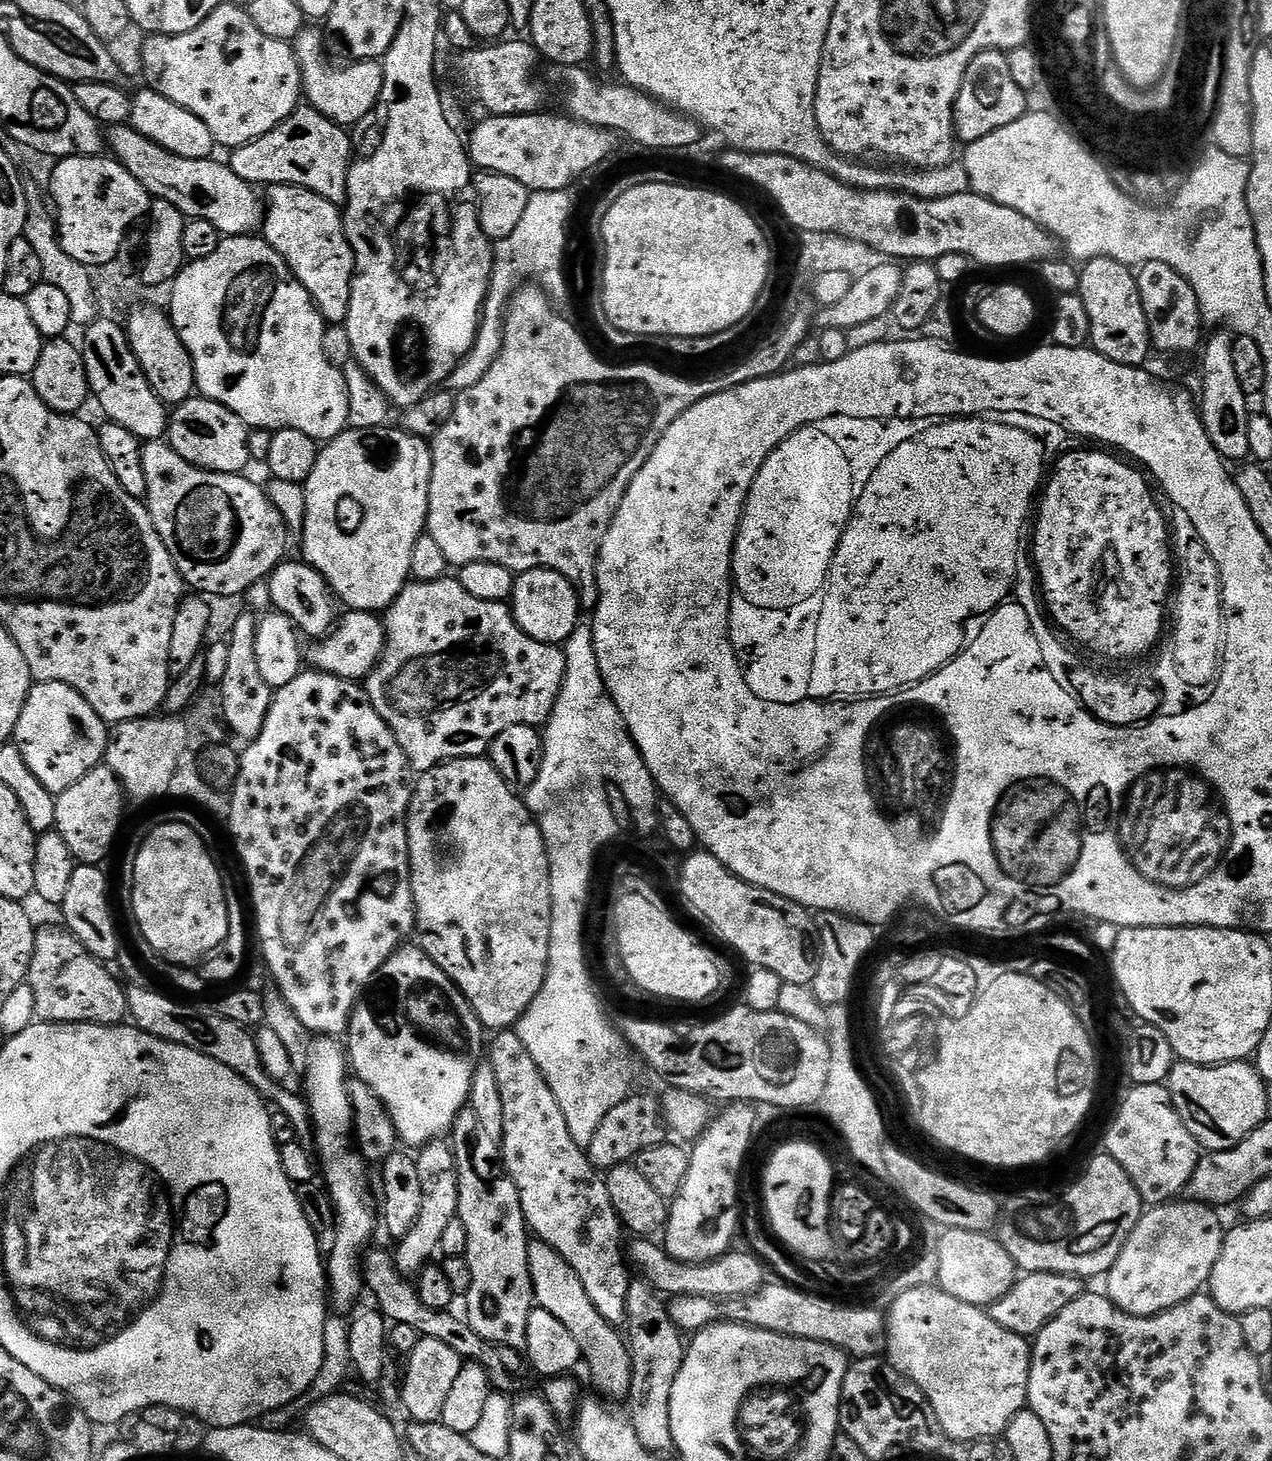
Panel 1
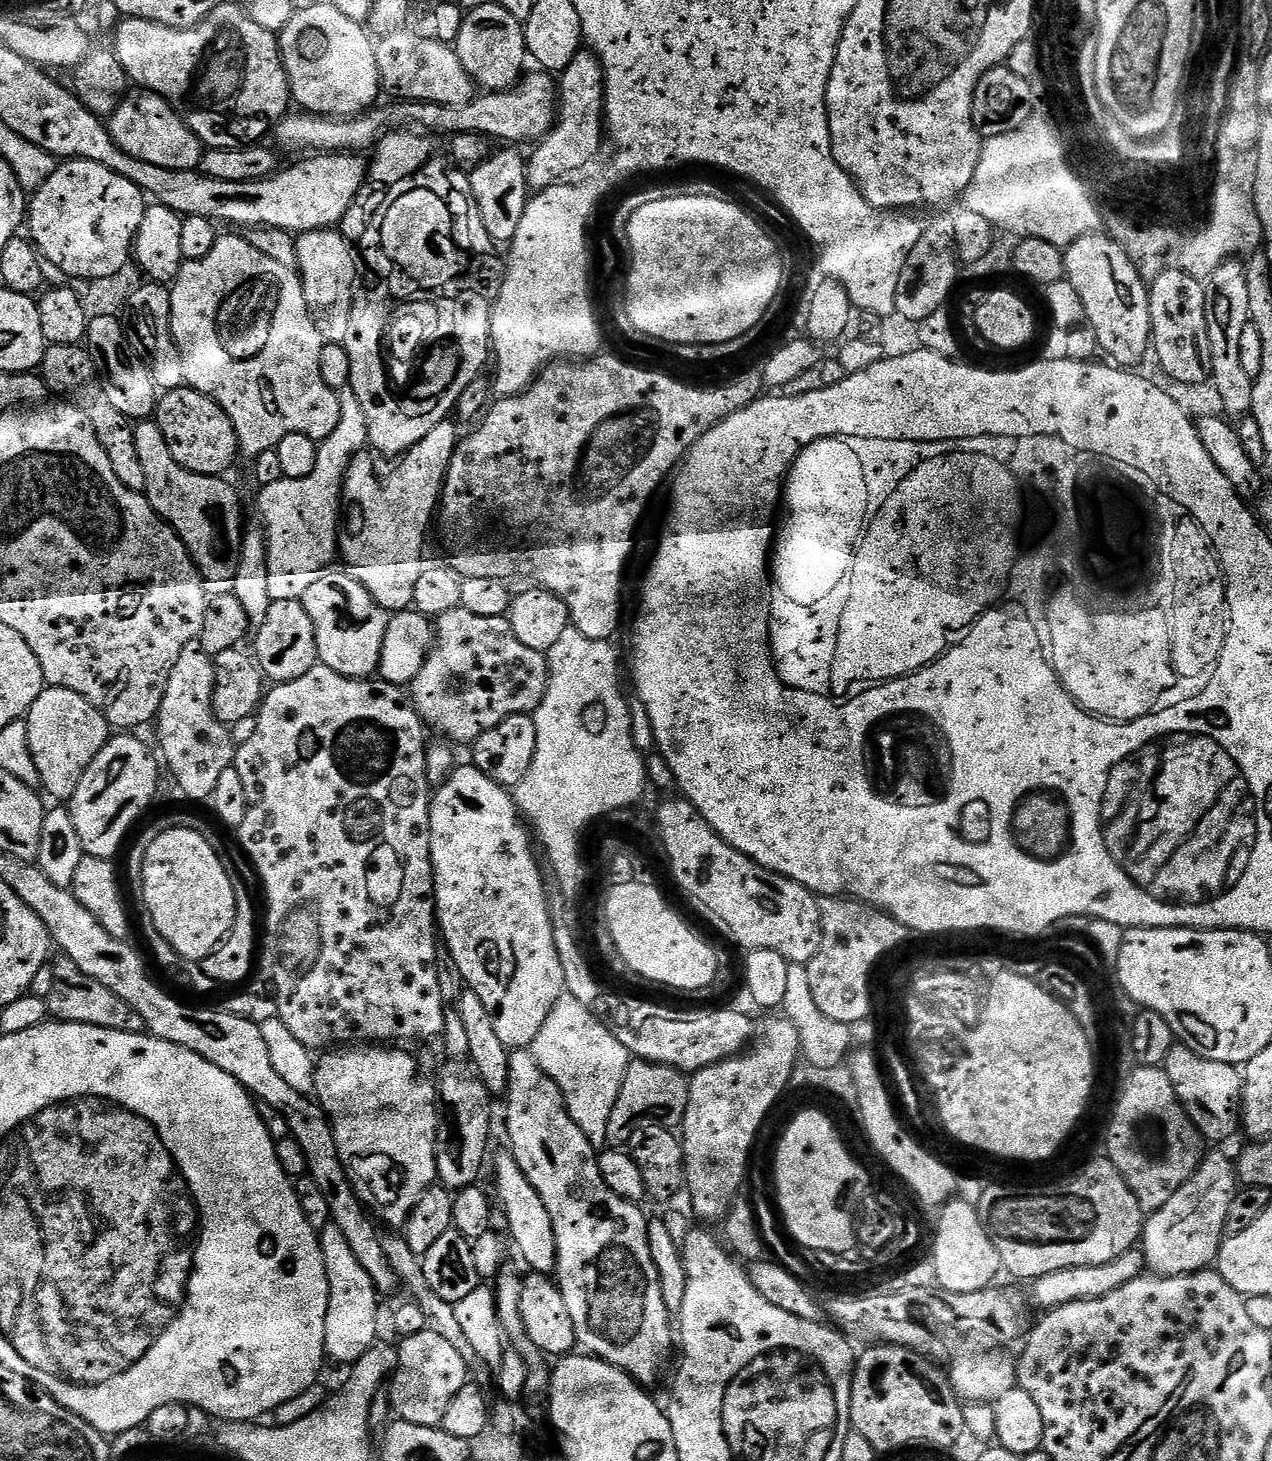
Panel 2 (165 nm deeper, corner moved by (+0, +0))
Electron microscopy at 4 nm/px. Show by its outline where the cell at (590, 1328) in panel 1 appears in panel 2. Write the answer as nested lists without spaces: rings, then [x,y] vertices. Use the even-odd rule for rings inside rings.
[[[504,1154],[496,1160],[496,1192],[498,1208],[504,1211],[504,1220],[512,1231],[512,1240],[518,1251],[524,1255],[531,1271],[536,1274],[552,1274],[556,1271],[556,1235],[554,1222],[550,1222],[550,1212],[538,1198],[538,1192],[530,1186],[522,1174],[518,1162],[511,1154]]]

